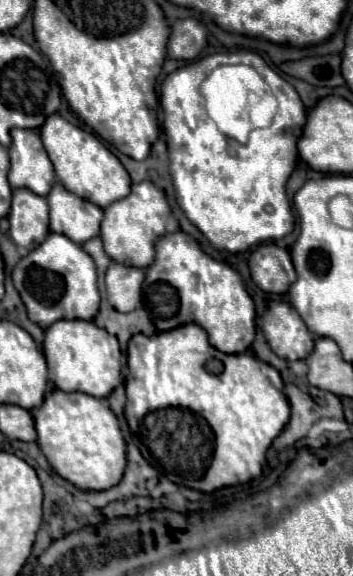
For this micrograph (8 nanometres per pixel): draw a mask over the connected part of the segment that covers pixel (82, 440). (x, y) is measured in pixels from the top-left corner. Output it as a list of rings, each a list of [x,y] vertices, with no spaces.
[[[54,389],[32,413],[40,451],[60,477],[82,491],[104,491],[122,481],[126,469],[126,443],[116,415],[102,399]]]

